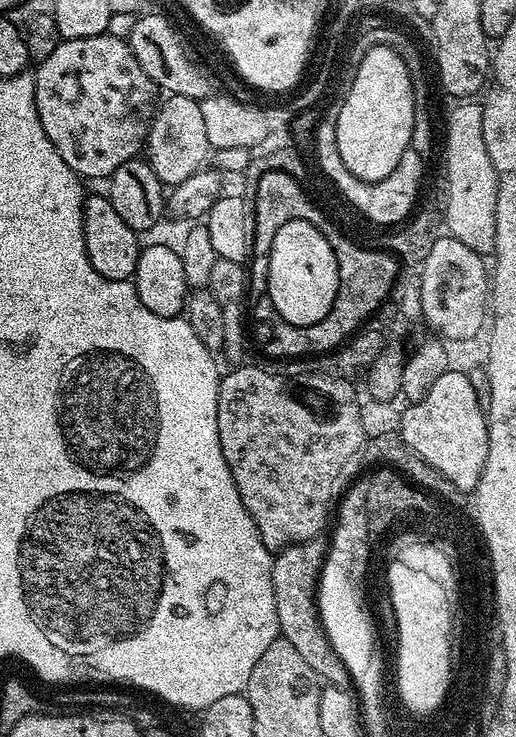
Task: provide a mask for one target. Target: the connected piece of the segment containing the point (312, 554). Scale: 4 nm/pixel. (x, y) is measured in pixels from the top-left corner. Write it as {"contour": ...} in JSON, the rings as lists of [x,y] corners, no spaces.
{"contour":[[[323,535],[315,536],[301,544],[292,544],[275,553],[272,562],[272,581],[274,582],[274,602],[278,610],[280,636],[310,665],[310,670],[319,676],[325,685],[334,688],[351,689],[354,681],[346,670],[342,658],[334,650],[320,620],[317,592],[320,588],[320,575],[323,573],[324,559],[328,544]]]}

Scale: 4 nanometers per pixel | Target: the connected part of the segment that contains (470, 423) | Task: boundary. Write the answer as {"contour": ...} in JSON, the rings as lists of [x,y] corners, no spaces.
{"contour":[[[448,371],[432,386],[430,395],[420,407],[405,416],[404,430],[409,443],[424,456],[443,468],[461,487],[472,488],[482,479],[488,457],[488,421],[486,412],[479,408],[474,386],[462,372]]]}

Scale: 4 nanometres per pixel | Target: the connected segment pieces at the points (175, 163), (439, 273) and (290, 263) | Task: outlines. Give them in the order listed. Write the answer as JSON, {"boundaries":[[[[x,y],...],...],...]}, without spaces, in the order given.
{"boundaries":[[[[169,95],[168,100],[159,105],[152,125],[148,128],[146,141],[146,159],[154,174],[164,186],[173,186],[185,182],[190,174],[201,171],[208,160],[210,145],[206,138],[206,125],[202,118],[200,101],[185,96]]],[[[451,236],[437,240],[420,264],[423,321],[428,322],[443,339],[472,338],[486,319],[481,256]]],[[[289,224],[289,229],[280,233],[278,242],[272,247],[272,254],[268,257],[269,264],[272,266],[272,287],[267,292],[267,303],[272,303],[272,308],[276,311],[275,315],[281,320],[285,320],[287,324],[294,326],[314,326],[318,322],[322,322],[322,318],[326,318],[326,314],[330,314],[336,307],[336,299],[338,298],[338,290],[340,289],[340,267],[338,266],[338,258],[334,258],[334,250],[330,246],[330,242],[326,242],[323,233],[313,224]]]]}

